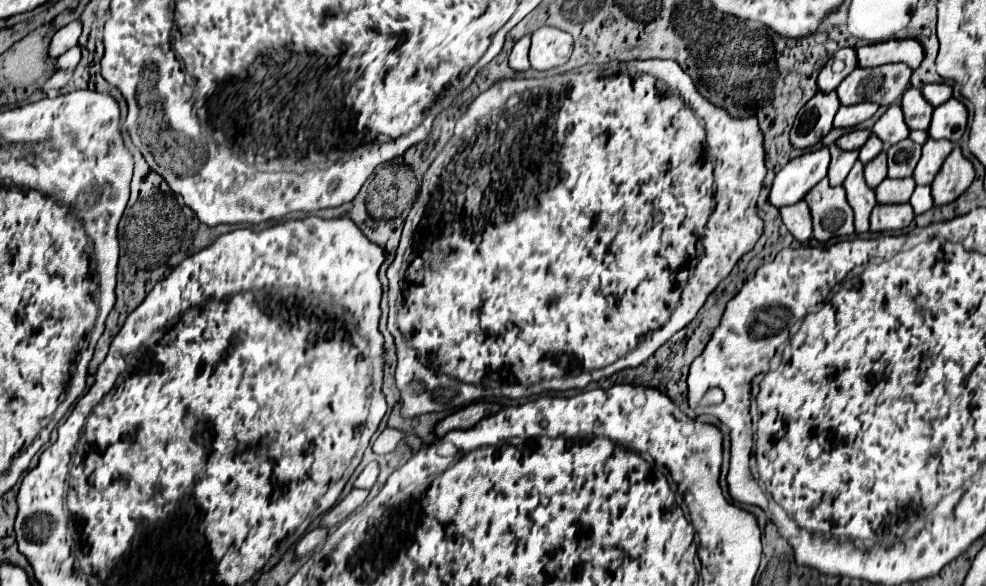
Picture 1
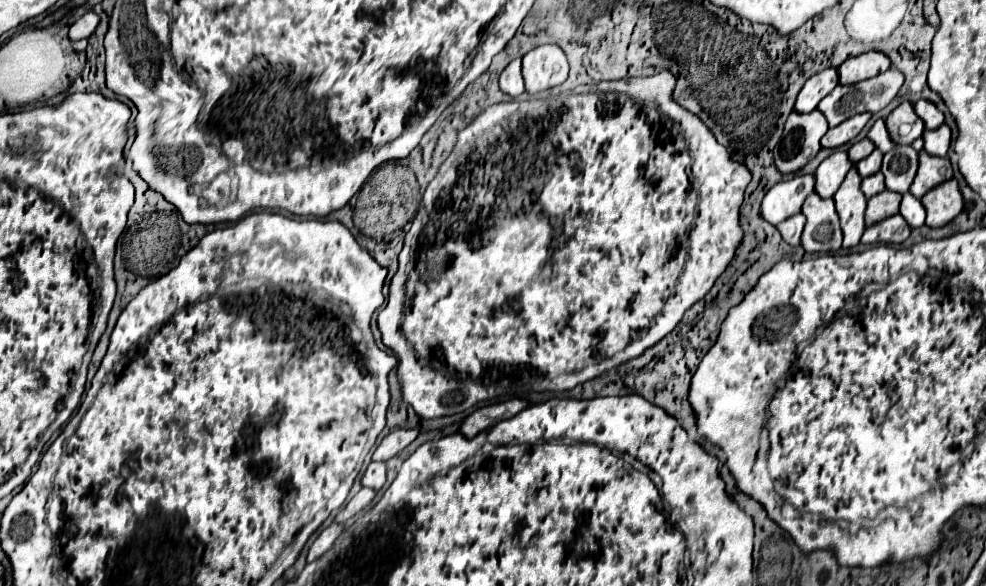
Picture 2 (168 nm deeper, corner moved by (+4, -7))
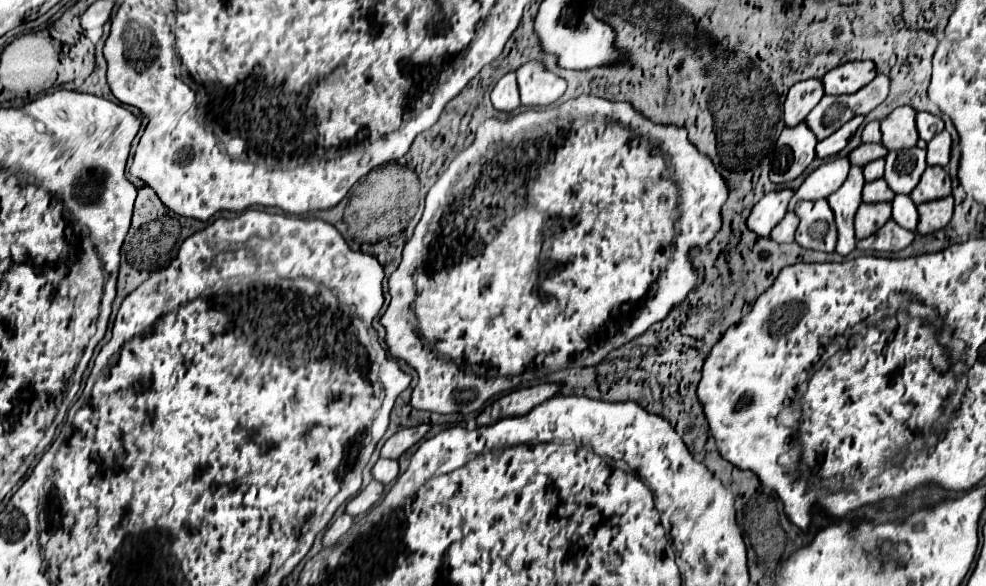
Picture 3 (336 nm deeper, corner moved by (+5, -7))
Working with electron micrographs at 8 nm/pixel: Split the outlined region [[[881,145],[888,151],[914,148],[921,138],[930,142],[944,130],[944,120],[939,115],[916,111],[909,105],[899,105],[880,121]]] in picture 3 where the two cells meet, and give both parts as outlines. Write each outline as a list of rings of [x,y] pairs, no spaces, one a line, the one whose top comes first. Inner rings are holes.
[[[899,105],[880,121],[880,130],[880,143],[888,151],[914,148],[920,139],[916,125],[916,110],[909,105]]]
[[[916,111],[916,125],[919,138],[928,143],[944,130],[944,120],[939,115],[926,111]]]

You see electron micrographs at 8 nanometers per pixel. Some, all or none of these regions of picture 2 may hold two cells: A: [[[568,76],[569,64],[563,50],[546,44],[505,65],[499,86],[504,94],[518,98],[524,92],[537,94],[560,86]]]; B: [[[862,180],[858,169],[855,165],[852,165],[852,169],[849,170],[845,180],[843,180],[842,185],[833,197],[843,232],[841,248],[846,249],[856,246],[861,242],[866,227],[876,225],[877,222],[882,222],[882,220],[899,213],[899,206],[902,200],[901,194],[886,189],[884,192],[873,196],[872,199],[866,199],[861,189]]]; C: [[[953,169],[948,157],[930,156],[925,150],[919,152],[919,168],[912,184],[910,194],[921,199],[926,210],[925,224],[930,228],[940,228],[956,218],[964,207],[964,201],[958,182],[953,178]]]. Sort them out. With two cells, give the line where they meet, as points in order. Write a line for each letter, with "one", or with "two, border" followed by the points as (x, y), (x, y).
A: two, border (521, 58), (520, 68), (525, 91)
B: two, border (867, 199), (863, 213), (864, 223), (867, 226)
C: two, border (952, 178), (932, 187), (921, 199)

